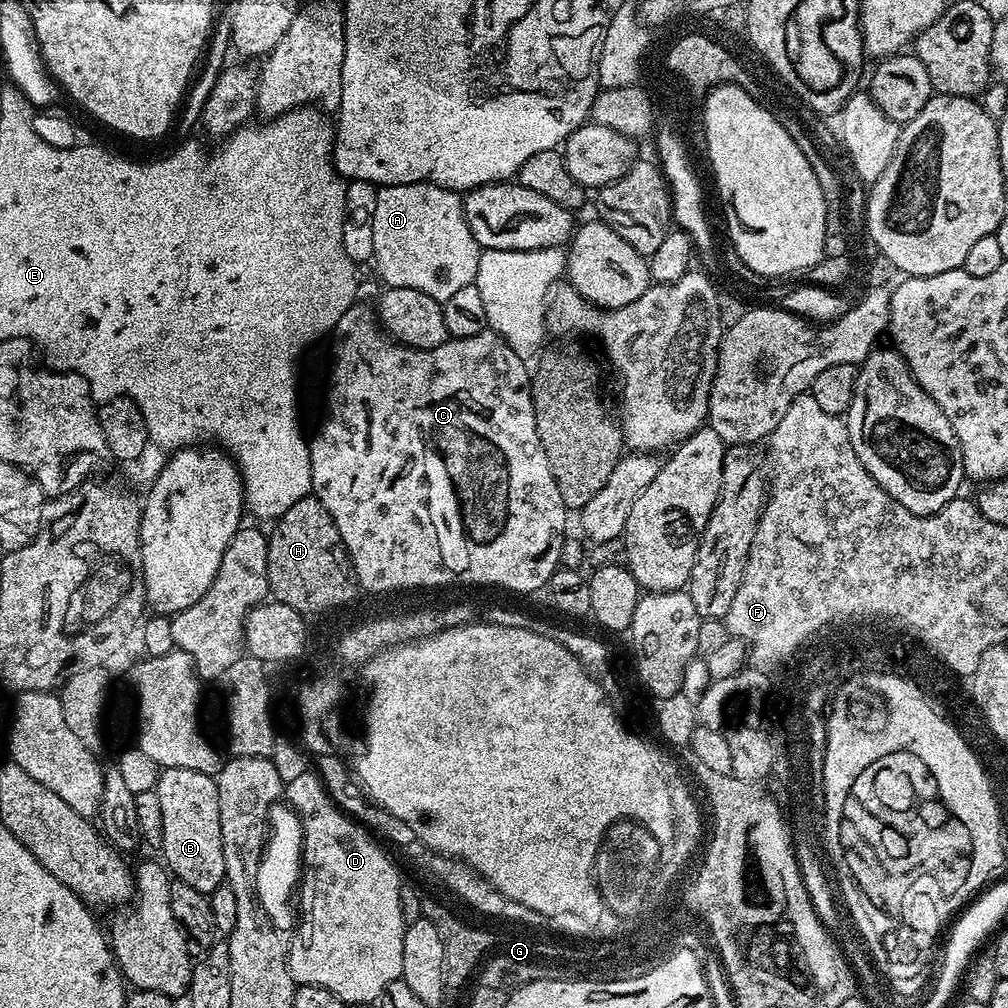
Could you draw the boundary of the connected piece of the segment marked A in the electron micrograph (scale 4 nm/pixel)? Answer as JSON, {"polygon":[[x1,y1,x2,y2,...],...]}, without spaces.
{"polygon":[[426,182,386,184,375,192,370,242,376,268,387,287,421,290,442,302,455,291,462,290,463,286,475,283,482,249,468,228,459,193]]}

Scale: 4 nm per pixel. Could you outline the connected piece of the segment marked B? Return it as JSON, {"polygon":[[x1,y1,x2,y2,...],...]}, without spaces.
{"polygon":[[166,768,161,771,155,791,162,806,162,860,167,871,194,890,211,894,219,884,225,883,215,779,195,770]]}

